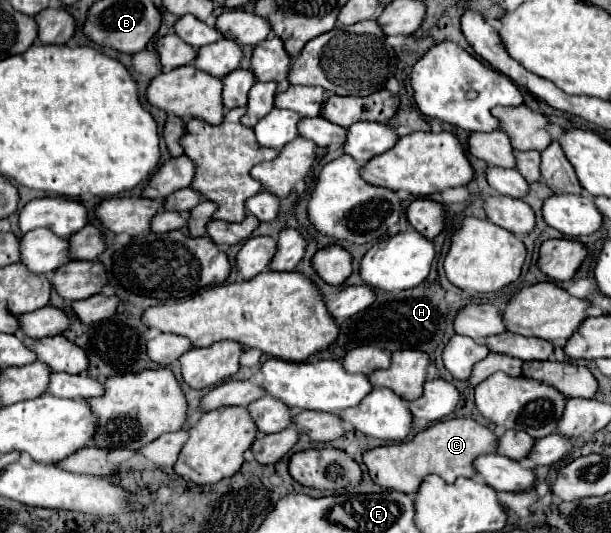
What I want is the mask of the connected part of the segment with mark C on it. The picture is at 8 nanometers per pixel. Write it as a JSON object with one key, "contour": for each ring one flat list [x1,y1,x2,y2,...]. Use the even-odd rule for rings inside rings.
{"contour":[[452,418,426,428,408,442,368,450,364,454,364,462,376,484,390,490,416,494,424,478,430,474,438,474,446,482,454,482,460,476,474,478,478,474,474,468,474,460,482,454,494,454,496,450,498,436,490,428,478,424,472,418]]}

